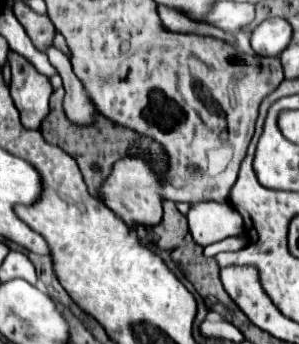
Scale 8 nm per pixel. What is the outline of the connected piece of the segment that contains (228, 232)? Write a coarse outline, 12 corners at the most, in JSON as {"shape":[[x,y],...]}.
{"shape":[[226,203],[192,205],[186,217],[202,247],[242,233]]}

